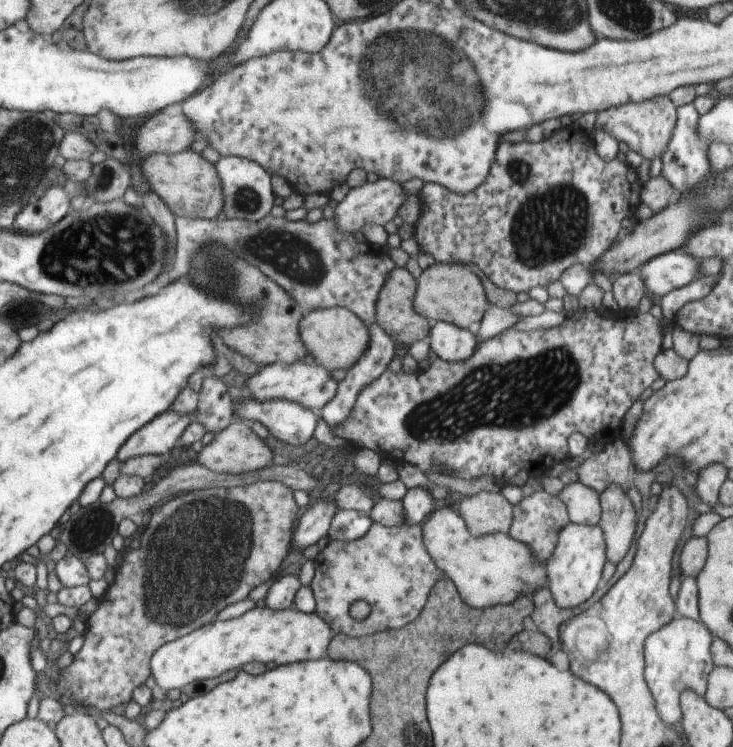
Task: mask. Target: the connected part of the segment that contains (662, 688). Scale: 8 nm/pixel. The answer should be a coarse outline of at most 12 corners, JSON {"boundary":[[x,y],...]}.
{"boundary":[[673,617],[644,643],[645,683],[662,720],[683,718],[680,695],[703,695],[713,634]]}

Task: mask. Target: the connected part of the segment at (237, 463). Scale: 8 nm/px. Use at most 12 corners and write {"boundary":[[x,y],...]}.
{"boundary":[[238,421],[216,433],[198,463],[239,475],[272,466],[272,450]]}

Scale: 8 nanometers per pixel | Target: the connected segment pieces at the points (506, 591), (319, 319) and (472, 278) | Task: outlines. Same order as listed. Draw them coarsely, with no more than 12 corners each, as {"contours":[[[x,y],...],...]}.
{"contours":[[[454,503],[422,528],[469,607],[509,605],[546,584],[530,545],[472,536]],[[344,307],[299,324],[307,351],[328,372],[367,351],[368,327]],[[439,262],[417,280],[424,318],[468,329],[489,306],[466,265]]]}

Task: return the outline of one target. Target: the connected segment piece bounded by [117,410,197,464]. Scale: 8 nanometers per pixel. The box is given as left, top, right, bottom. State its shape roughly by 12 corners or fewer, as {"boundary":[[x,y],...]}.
{"boundary":[[168,410],[137,430],[118,451],[121,464],[168,455],[195,414]]}

